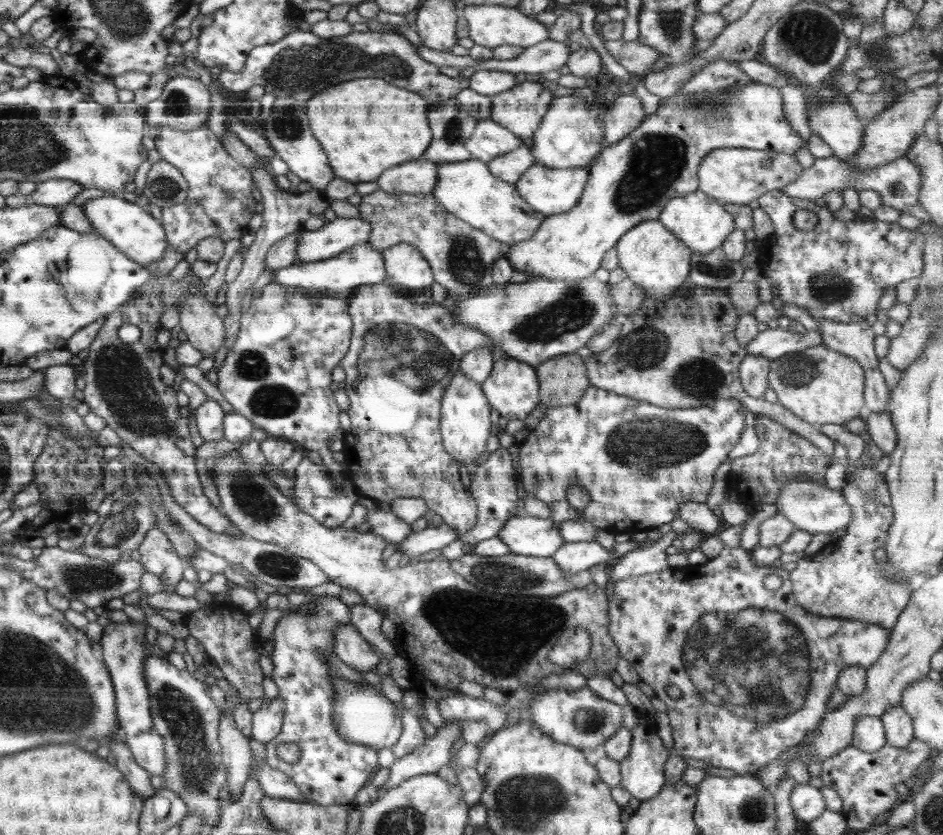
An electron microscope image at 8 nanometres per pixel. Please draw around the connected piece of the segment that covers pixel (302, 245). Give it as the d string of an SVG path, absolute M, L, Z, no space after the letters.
M338 217L315 231L302 229L296 258L302 263L330 259L352 246L370 240L372 225L367 220Z

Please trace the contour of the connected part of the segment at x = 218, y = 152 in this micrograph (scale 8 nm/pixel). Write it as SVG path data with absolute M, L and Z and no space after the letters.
M158 125L149 127L148 136L154 139L161 160L174 165L189 184L182 204L162 208L160 222L170 247L186 253L208 237L218 237L226 242L252 232L248 222L256 214L258 202L252 192L250 169L232 158L206 125L186 131Z

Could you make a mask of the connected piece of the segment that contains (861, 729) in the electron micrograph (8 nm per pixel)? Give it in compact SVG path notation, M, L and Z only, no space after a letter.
M860 716L854 724L853 746L863 752L875 752L886 745L882 719L876 716Z

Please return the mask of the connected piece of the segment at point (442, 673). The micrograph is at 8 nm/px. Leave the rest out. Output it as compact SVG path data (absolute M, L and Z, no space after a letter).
M235 449L220 458L214 458L212 472L223 514L242 531L242 534L264 543L276 544L297 556L311 560L328 575L330 581L342 587L356 589L364 597L364 604L382 612L383 618L393 620L402 632L395 641L396 652L410 662L416 681L430 681L450 691L457 689L461 680L477 682L483 688L494 688L508 694L520 688L529 689L538 685L549 674L567 671L562 665L552 663L548 659L548 652L562 632L570 628L580 628L590 634L590 653L586 660L578 663L576 669L582 670L589 677L602 675L612 678L620 654L618 646L608 634L608 597L605 589L594 582L586 588L576 588L564 592L563 595L519 597L493 594L475 587L473 583L452 571L448 558L443 555L426 561L392 562L390 554L394 552L397 544L372 531L357 532L354 528L344 527L336 530L326 528L308 513L302 512L294 500L282 494L280 489L276 489L276 485L264 475L260 465L246 463L240 456Z

